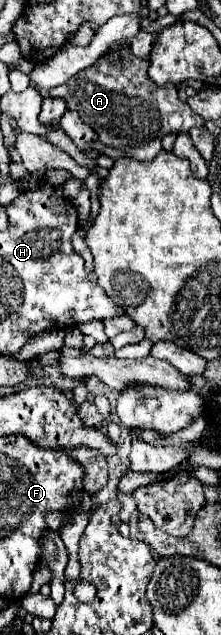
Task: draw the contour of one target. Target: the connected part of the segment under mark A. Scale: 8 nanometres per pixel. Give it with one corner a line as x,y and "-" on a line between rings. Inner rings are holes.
124,46
100,56
92,66
72,76
66,84
50,88
48,94
52,98
64,98
68,110
78,112
80,118
98,132
100,142
112,148
140,146
150,140
160,140
168,132
178,134
180,130
204,126
204,120
178,98
174,86
160,88
148,78
148,66
148,60
134,56
130,48

